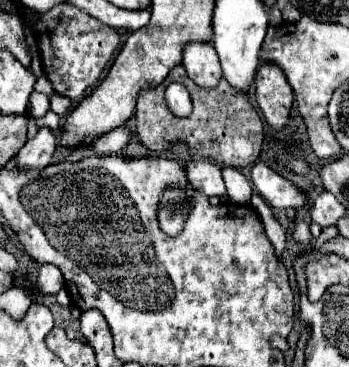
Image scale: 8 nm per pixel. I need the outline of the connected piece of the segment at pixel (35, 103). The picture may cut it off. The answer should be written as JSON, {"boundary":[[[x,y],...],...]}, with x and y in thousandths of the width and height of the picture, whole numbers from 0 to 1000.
{"boundary":[[[97,251],[86,262],[86,316],[97,322],[120,322],[143,294],[143,267],[132,256],[115,256],[115,251]]]}

